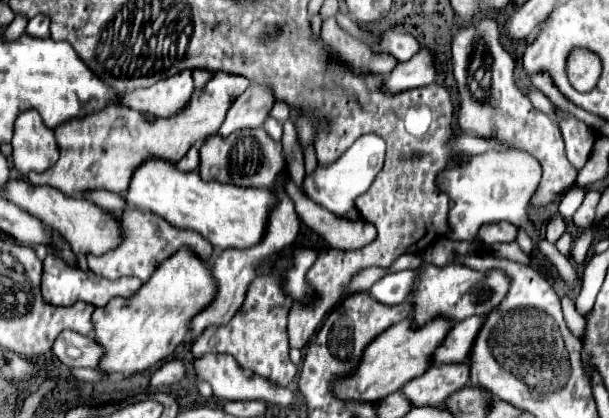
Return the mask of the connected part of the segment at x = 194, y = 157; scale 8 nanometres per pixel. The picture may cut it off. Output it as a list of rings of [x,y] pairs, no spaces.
[[[192,146],[192,148],[190,148],[190,150],[176,162],[176,166],[178,166],[180,170],[186,170],[186,172],[196,170],[198,164],[200,164],[200,152],[198,152],[196,146]]]

